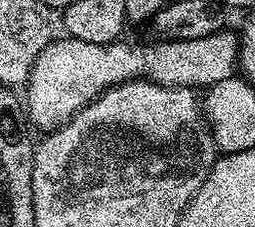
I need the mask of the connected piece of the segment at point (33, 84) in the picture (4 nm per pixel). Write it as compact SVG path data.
M230 29L213 33L209 37L193 37L193 41L177 41L165 39L156 42L156 47L147 43L102 43L93 45L89 41L72 39L70 37L56 38L47 44L46 49L37 57L31 75L27 78L27 115L35 127L40 127L43 133L55 131L64 127L80 111L82 107L90 105L102 91L116 87L118 83L128 83L131 79L150 79L153 83L160 83L163 87L189 87L192 89L211 88L217 81L225 81L236 74L239 62L239 40Z

